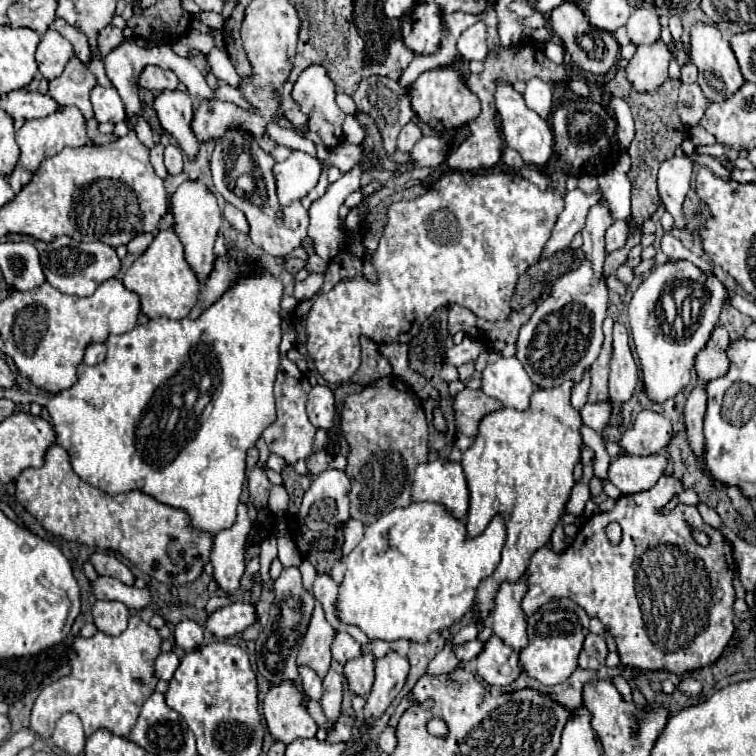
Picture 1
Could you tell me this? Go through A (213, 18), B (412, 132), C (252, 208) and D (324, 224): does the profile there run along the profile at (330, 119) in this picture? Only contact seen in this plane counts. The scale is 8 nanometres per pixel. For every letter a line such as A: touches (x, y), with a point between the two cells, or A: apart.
A: apart
B: apart
C: apart
D: apart

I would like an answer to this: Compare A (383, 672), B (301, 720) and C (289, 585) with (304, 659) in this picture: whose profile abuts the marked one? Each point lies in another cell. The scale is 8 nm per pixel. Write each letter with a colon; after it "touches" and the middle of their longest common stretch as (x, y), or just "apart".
A: apart
B: apart
C: touches (304, 635)

